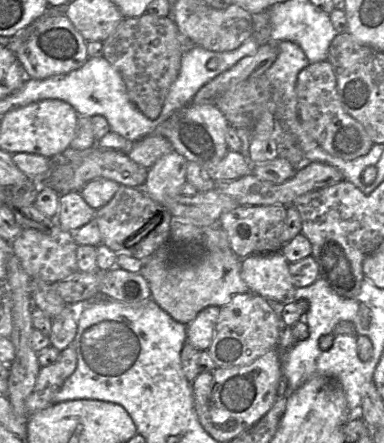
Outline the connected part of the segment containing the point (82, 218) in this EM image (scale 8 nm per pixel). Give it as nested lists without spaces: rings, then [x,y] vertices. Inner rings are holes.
[[[71,191],[60,195],[55,222],[71,232],[87,224],[94,215],[95,210],[87,204],[80,191]]]

